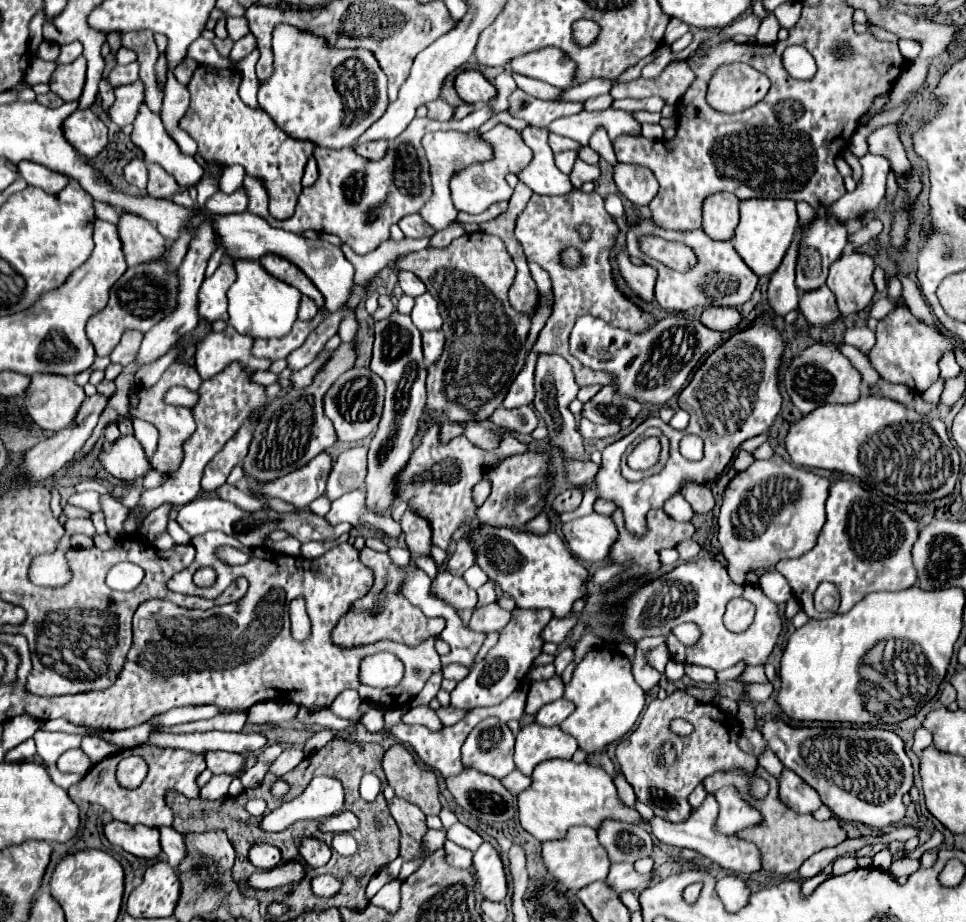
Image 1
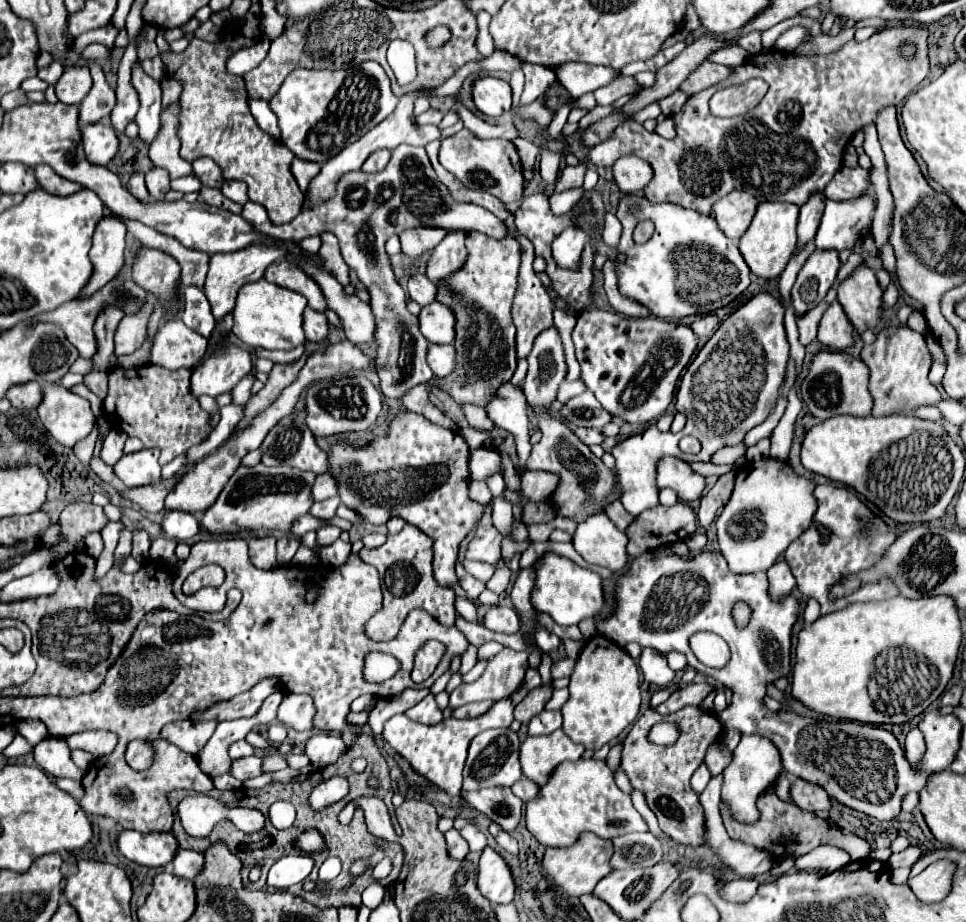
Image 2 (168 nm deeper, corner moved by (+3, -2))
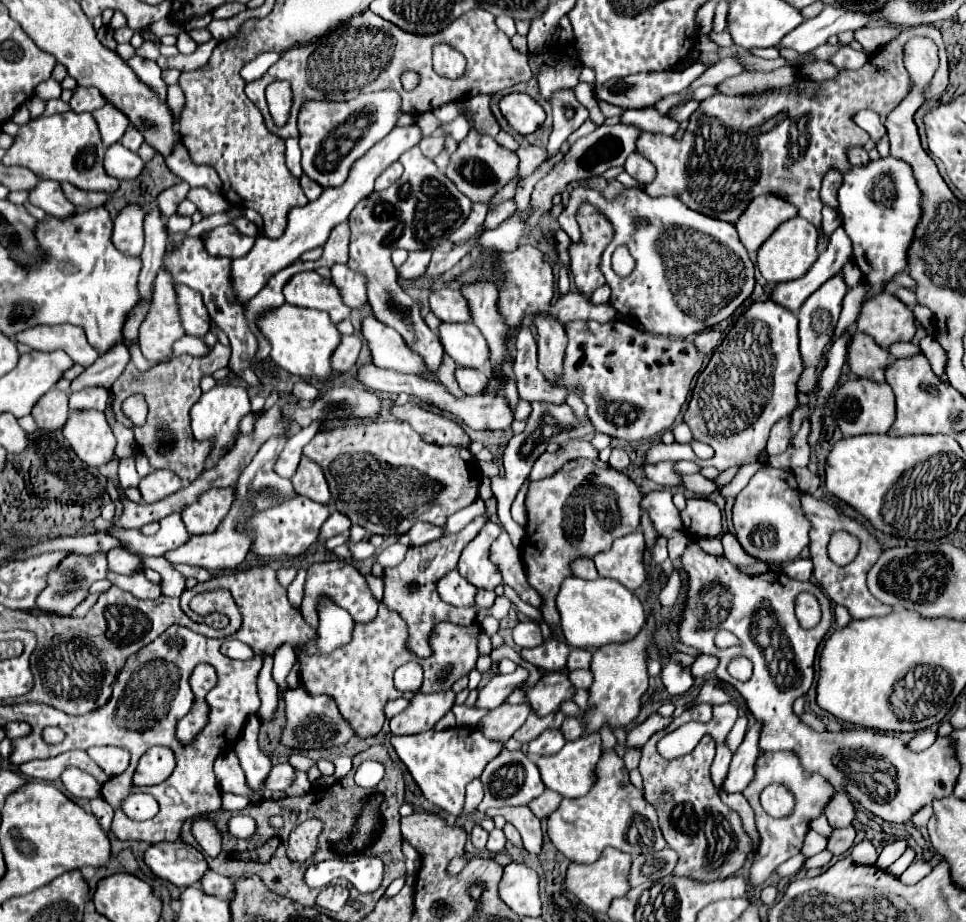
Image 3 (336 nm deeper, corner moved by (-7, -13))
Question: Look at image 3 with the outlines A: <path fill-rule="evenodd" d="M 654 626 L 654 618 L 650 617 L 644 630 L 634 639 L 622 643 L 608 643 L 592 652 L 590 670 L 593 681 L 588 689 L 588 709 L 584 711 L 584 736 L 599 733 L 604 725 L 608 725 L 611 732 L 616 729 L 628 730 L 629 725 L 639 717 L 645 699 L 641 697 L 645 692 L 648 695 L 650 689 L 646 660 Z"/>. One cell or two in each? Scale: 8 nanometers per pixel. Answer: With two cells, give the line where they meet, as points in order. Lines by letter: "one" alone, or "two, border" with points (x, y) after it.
A: one

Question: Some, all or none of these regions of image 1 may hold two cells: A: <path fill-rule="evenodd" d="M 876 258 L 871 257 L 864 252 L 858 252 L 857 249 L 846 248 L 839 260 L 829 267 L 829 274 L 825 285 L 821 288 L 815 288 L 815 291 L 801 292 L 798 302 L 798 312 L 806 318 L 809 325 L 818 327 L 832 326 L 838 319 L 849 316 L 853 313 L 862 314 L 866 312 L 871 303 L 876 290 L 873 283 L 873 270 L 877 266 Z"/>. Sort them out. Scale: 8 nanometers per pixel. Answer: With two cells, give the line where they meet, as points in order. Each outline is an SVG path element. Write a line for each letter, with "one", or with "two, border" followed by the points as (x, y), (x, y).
A: two, border (824, 285), (832, 292), (837, 310), (841, 316)

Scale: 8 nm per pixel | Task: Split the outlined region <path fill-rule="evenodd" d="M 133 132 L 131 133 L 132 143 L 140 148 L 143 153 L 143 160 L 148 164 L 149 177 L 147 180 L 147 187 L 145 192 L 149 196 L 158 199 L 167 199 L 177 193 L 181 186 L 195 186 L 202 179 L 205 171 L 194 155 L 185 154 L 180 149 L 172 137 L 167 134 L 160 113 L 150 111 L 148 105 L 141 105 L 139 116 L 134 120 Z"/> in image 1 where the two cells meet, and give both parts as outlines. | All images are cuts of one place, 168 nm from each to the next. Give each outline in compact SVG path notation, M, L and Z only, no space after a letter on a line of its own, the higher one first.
M141 105L139 110L139 116L134 120L133 132L131 133L132 143L140 148L141 153L143 153L143 160L145 163L156 163L164 168L166 172L169 172L174 179L176 179L177 185L180 186L195 186L202 179L202 175L205 171L196 159L194 155L185 154L183 150L180 149L172 137L167 134L160 113L154 113L150 111L148 105Z
M149 163L148 169L149 177L145 192L148 193L149 196L158 199L167 199L167 197L177 193L178 188L181 186L177 185L176 179L174 179L169 172L166 172L164 168L161 168L161 166L156 163Z

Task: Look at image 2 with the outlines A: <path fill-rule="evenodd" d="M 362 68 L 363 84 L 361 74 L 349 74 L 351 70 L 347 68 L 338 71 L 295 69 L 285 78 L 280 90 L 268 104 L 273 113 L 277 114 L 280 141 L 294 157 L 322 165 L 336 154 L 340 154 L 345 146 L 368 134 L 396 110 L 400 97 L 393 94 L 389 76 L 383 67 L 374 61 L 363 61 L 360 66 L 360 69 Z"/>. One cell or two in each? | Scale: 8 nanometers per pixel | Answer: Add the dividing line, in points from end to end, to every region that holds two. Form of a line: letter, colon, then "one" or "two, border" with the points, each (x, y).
A: one

